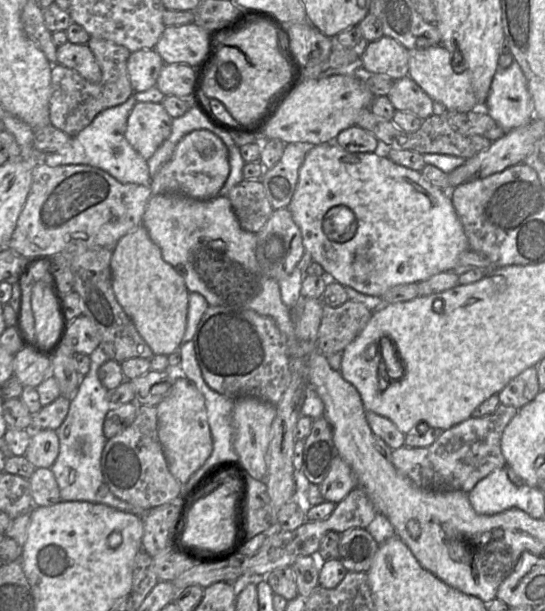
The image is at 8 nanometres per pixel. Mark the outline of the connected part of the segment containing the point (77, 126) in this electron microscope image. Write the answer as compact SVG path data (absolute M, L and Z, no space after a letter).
M93 36L87 45L100 67L100 81L90 82L77 71L60 64L52 65L51 70L50 123L72 137L87 127L101 111L124 103L134 93L127 71L131 52L122 45Z

